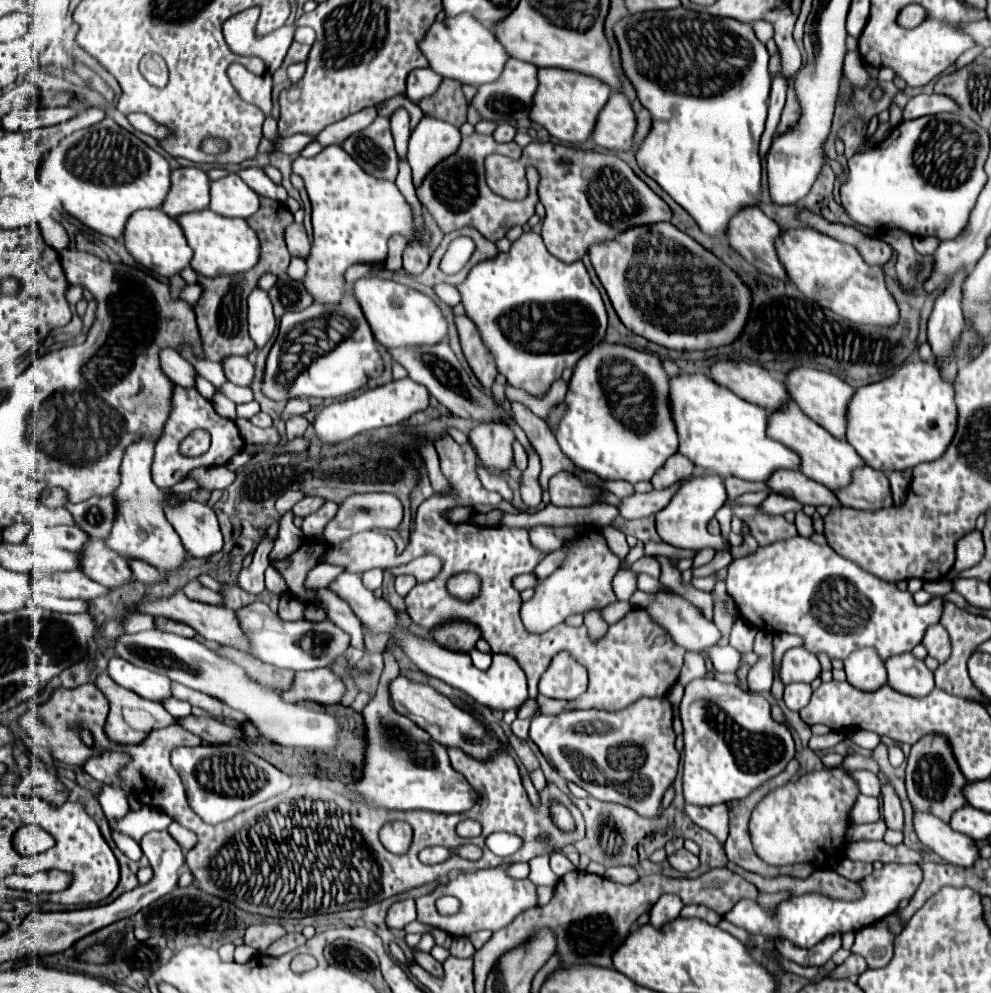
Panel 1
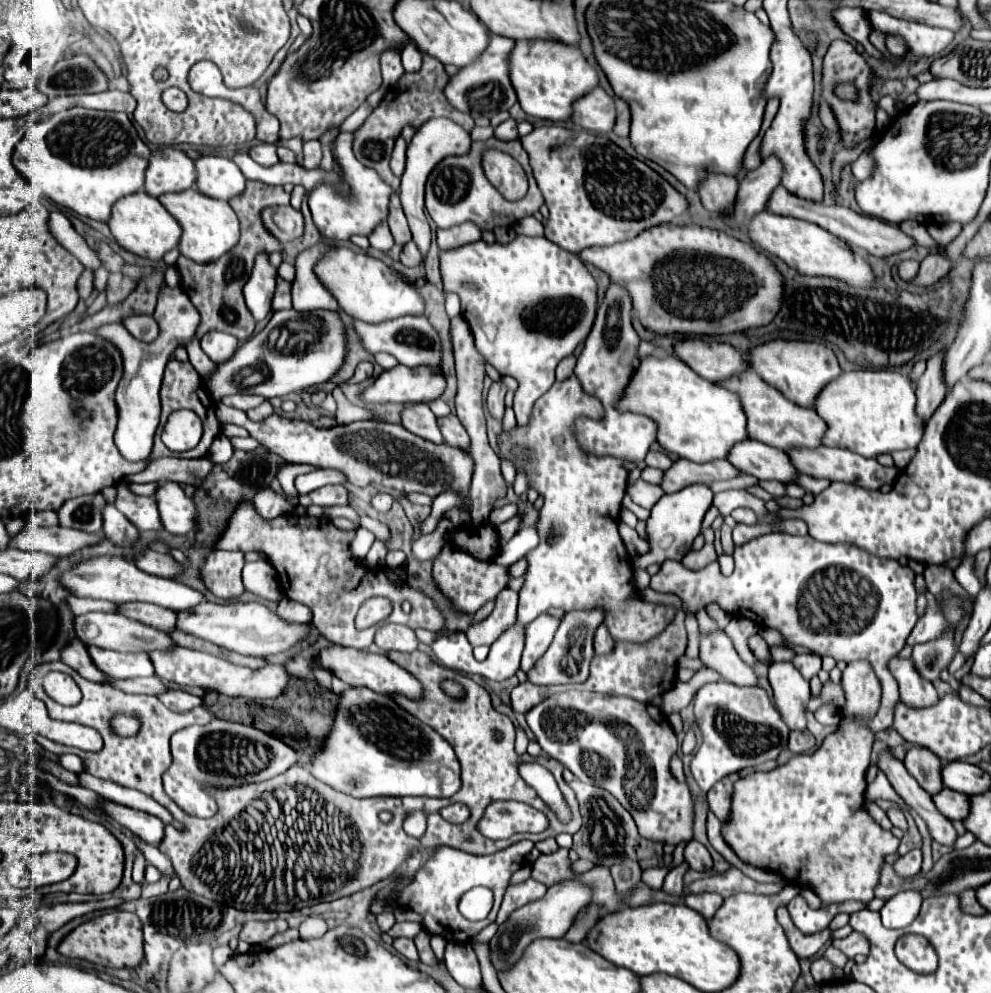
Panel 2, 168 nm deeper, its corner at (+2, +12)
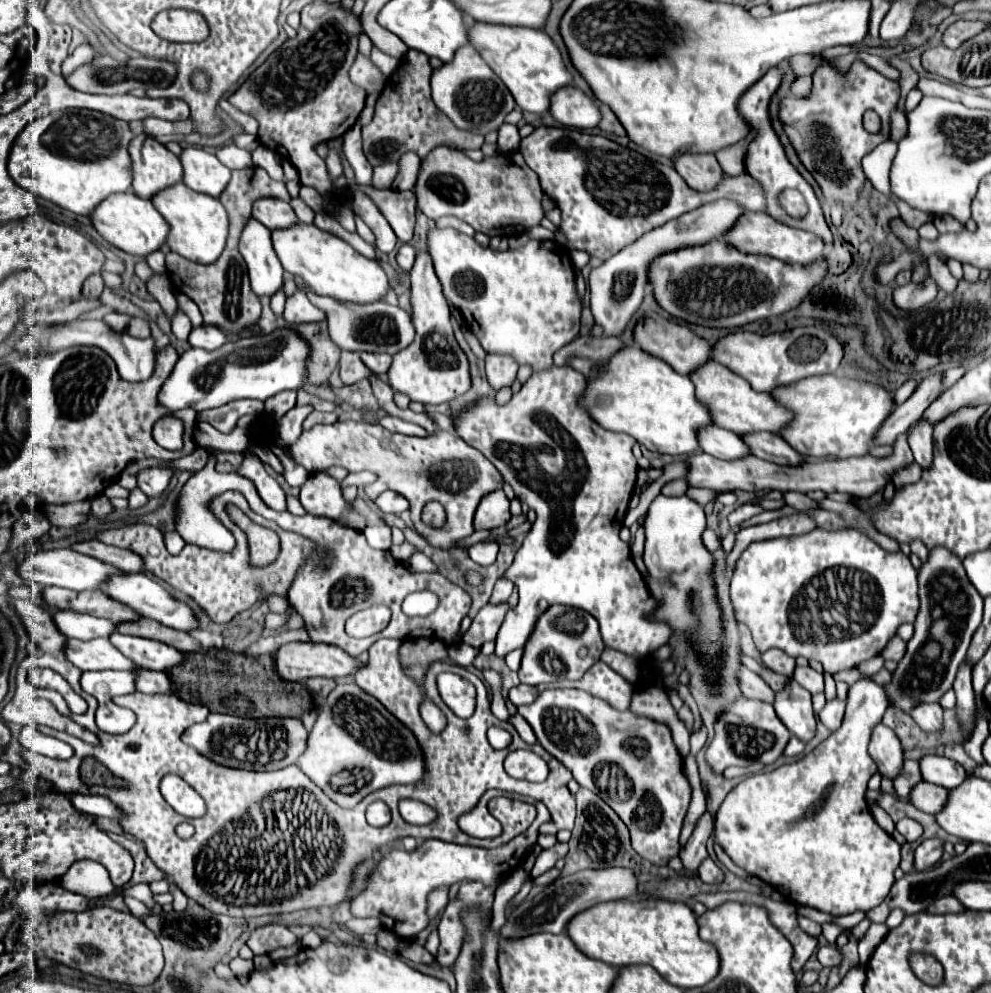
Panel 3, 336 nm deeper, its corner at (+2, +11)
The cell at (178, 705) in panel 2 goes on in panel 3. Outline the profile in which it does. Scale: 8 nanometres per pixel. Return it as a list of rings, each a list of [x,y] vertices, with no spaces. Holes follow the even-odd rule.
[[[133,669],[133,675],[137,675],[137,691],[141,693],[169,693],[171,681],[165,673],[149,671],[149,669]]]

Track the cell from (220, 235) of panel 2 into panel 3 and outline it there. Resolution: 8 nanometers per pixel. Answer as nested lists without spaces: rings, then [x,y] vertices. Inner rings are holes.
[[[177,183],[169,189],[161,189],[161,193],[155,193],[151,203],[155,209],[163,215],[163,219],[169,225],[169,235],[167,235],[167,245],[171,251],[179,253],[181,257],[197,263],[213,263],[221,255],[227,233],[229,233],[229,219],[227,211],[221,205],[219,199],[211,195],[201,195],[191,191],[187,185]]]

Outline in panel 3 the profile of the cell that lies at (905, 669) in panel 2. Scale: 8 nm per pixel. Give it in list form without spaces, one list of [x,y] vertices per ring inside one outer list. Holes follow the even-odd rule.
[[[923,703],[909,711],[923,731],[941,731],[943,729],[943,709],[939,703]]]

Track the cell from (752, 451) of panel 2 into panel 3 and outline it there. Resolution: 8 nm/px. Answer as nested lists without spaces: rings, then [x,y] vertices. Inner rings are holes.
[[[707,425],[697,433],[697,441],[701,441],[701,449],[717,459],[741,459],[749,455],[747,445],[727,429],[721,429],[717,425]]]

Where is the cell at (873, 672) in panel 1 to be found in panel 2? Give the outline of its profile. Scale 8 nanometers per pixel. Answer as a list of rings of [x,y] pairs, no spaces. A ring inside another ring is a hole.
[[[861,660],[847,664],[841,682],[847,698],[841,728],[829,734],[813,754],[797,754],[771,772],[755,772],[737,780],[731,822],[723,826],[727,844],[743,862],[771,868],[789,882],[811,886],[825,904],[873,900],[883,858],[899,848],[899,840],[873,822],[863,806],[865,772],[875,736],[853,722],[853,716],[873,716],[879,710],[881,682]]]

